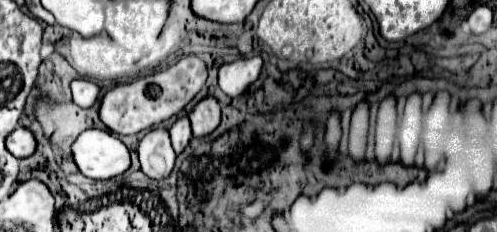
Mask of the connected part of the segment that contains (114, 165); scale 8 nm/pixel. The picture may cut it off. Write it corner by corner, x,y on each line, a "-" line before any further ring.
84,130
72,146
80,172
94,180
122,176
130,168
130,150
108,130

